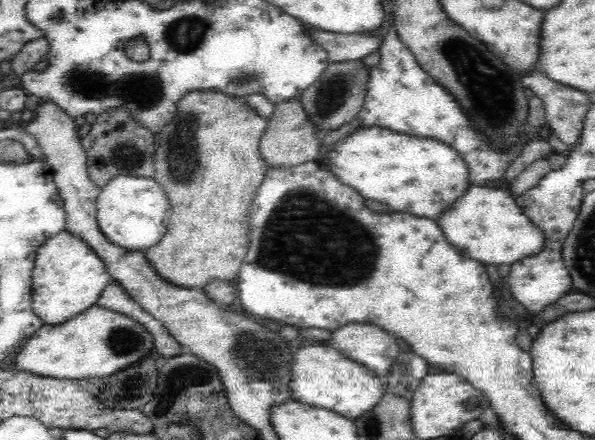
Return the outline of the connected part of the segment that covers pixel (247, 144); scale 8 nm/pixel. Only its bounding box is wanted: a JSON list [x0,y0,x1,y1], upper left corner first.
[147,88,269,290]

